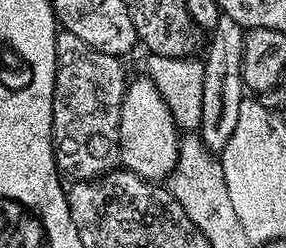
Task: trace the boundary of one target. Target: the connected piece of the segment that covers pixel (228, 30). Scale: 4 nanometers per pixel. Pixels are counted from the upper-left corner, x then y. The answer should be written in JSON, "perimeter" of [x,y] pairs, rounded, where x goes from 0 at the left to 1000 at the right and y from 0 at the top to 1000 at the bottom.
{"perimeter":[[[780,69],[755,109],[731,121],[720,230],[706,246],[713,278],[713,375],[703,403],[703,468],[689,532],[699,556],[748,625],[773,625],[797,593],[797,560],[811,560],[811,528],[825,528],[825,496],[839,496],[839,448],[853,435],[846,375],[846,242],[853,238],[853,157],[860,121],[825,77]]]}

